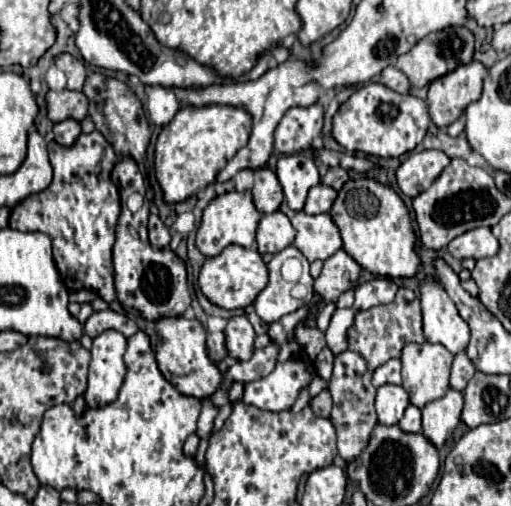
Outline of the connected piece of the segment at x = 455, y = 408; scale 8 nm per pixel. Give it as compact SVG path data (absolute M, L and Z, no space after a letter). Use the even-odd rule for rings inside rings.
M449 388L439 400L423 406L423 434L441 448L461 420L461 392Z

